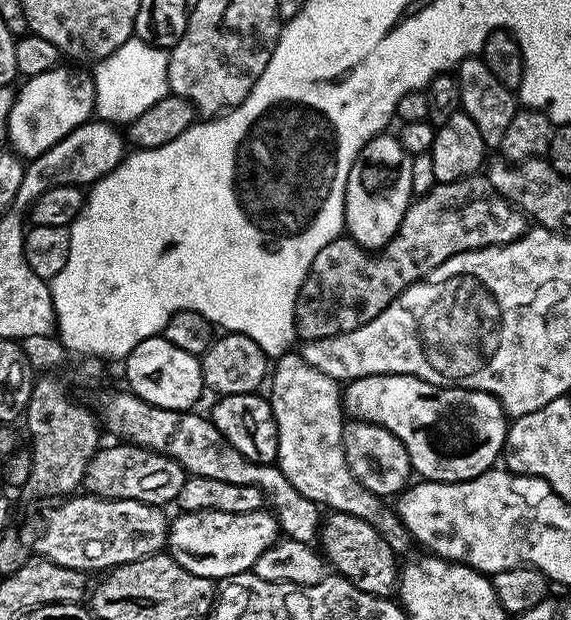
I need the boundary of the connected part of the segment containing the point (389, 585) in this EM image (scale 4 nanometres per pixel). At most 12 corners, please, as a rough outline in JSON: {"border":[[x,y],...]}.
{"border":[[326,514],[319,547],[336,574],[389,597],[399,557],[364,519]]}

